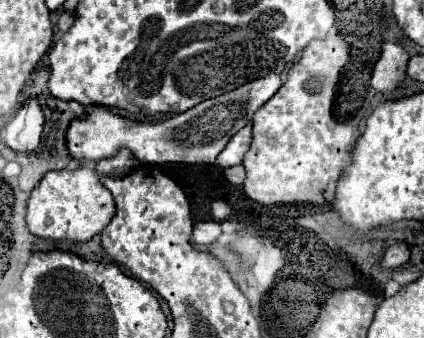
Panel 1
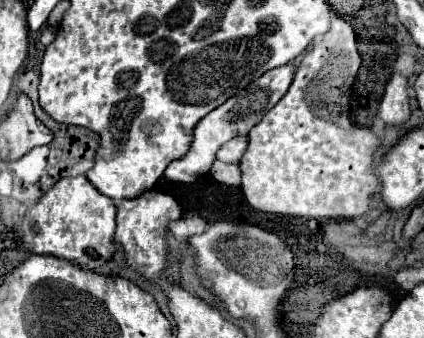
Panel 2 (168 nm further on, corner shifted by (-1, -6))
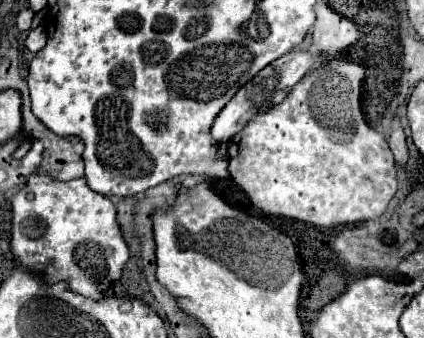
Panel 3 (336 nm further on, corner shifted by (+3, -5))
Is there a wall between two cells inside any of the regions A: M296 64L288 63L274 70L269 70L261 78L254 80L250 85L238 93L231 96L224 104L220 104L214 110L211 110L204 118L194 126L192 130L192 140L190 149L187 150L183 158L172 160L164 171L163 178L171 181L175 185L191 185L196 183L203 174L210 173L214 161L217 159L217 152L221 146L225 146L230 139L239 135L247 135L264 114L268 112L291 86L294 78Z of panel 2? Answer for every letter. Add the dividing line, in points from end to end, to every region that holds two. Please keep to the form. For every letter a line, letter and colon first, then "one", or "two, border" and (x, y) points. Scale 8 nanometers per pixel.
A: one

